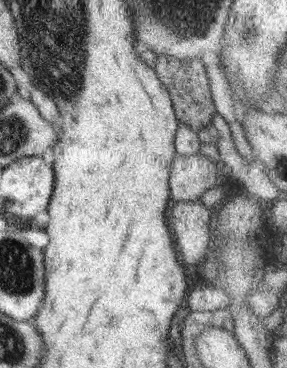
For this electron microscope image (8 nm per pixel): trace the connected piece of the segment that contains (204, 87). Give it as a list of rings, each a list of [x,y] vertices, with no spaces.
[[[160,55],[157,56],[155,63],[155,71],[170,94],[178,122],[189,124],[191,130],[196,132],[211,124],[213,115],[217,113],[217,108],[213,104],[210,80],[205,69],[204,62],[197,58],[178,60],[168,55]]]

